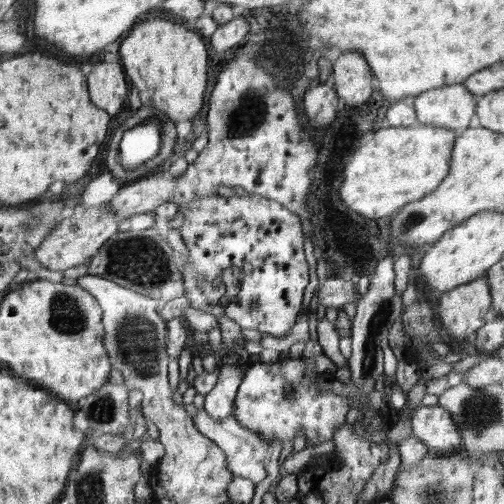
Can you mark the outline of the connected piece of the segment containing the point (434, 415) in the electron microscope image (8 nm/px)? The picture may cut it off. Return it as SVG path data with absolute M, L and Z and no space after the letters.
M419 405L410 416L411 435L430 452L449 451L461 440L459 427L444 407Z

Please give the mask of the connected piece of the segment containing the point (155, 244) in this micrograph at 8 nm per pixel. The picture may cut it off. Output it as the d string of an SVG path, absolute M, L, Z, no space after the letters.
M155 228L118 231L101 247L99 254L90 260L87 274L108 278L131 290L137 290L137 286L145 286L145 288L149 288L149 296L151 296L151 292L155 292L155 296L159 292L167 300L173 300L177 296L187 294L181 263L173 259L173 248Z

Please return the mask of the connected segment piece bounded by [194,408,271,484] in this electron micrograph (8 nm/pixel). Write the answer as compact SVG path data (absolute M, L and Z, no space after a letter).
M202 408L197 411L194 419L199 431L209 439L212 439L225 451L229 470L232 470L235 476L254 480L257 484L267 478L265 465L271 451L271 446L265 439L261 439L261 436L245 428L234 415L224 419L216 419L205 408Z

